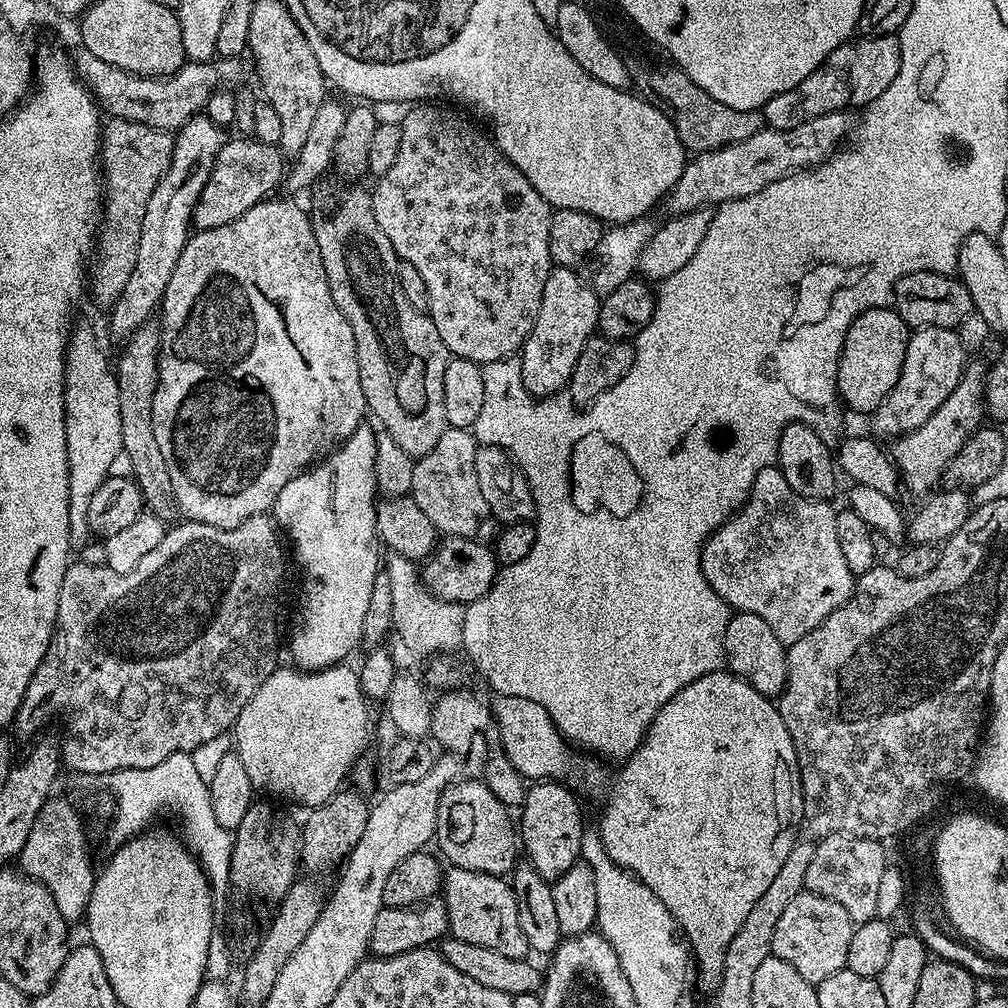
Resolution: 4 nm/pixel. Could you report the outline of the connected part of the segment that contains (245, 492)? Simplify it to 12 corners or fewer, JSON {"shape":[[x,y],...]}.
{"shape":[[311,215],[193,231],[158,309],[180,516],[233,528],[366,416]]}

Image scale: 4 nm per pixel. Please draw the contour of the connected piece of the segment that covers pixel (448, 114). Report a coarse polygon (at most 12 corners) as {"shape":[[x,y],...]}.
{"shape":[[436,102],[401,122],[374,218],[449,353],[515,356],[551,204]]}

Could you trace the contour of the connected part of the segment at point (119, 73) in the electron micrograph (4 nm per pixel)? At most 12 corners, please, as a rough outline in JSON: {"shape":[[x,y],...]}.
{"shape":[[83,46],[70,59],[109,117],[163,132],[205,107],[220,72],[139,76]]}

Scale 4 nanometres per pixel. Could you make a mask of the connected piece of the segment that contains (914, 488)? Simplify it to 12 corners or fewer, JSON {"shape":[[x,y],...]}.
{"shape":[[969,359],[954,394],[895,437],[890,455],[919,498],[985,423],[989,365]]}

